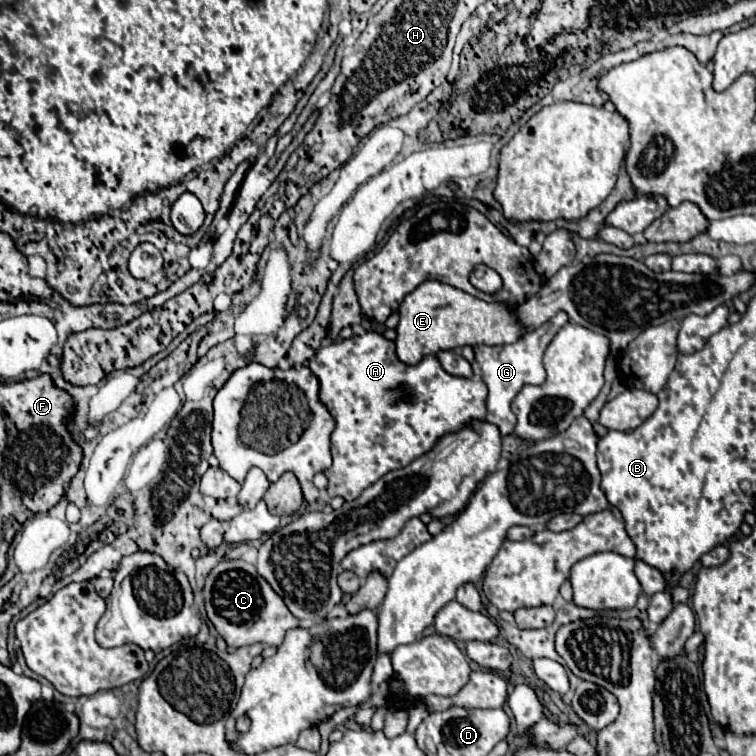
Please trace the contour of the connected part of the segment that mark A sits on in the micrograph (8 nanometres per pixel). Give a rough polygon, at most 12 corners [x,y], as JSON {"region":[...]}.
{"region":[[374,331],[308,367],[336,421],[326,493],[486,419],[480,377],[404,365]]}

